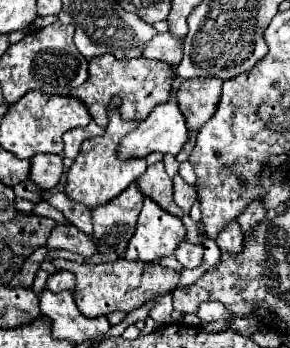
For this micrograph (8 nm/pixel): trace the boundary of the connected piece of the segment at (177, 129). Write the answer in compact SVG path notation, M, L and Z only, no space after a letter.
M178 87L172 89L170 99L156 105L154 111L138 125L136 131L126 135L120 143L122 157L146 157L152 151L178 155L188 141L186 117L178 107Z

